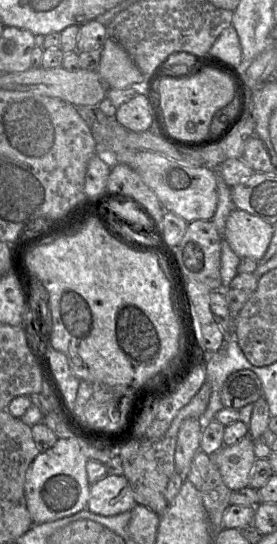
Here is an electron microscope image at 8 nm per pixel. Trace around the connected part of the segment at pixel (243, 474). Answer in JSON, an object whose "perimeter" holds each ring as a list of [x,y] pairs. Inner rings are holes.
{"perimeter":[[[247,436],[233,445],[223,445],[213,456],[224,484],[230,490],[249,486],[251,469],[255,460],[253,440]]]}

